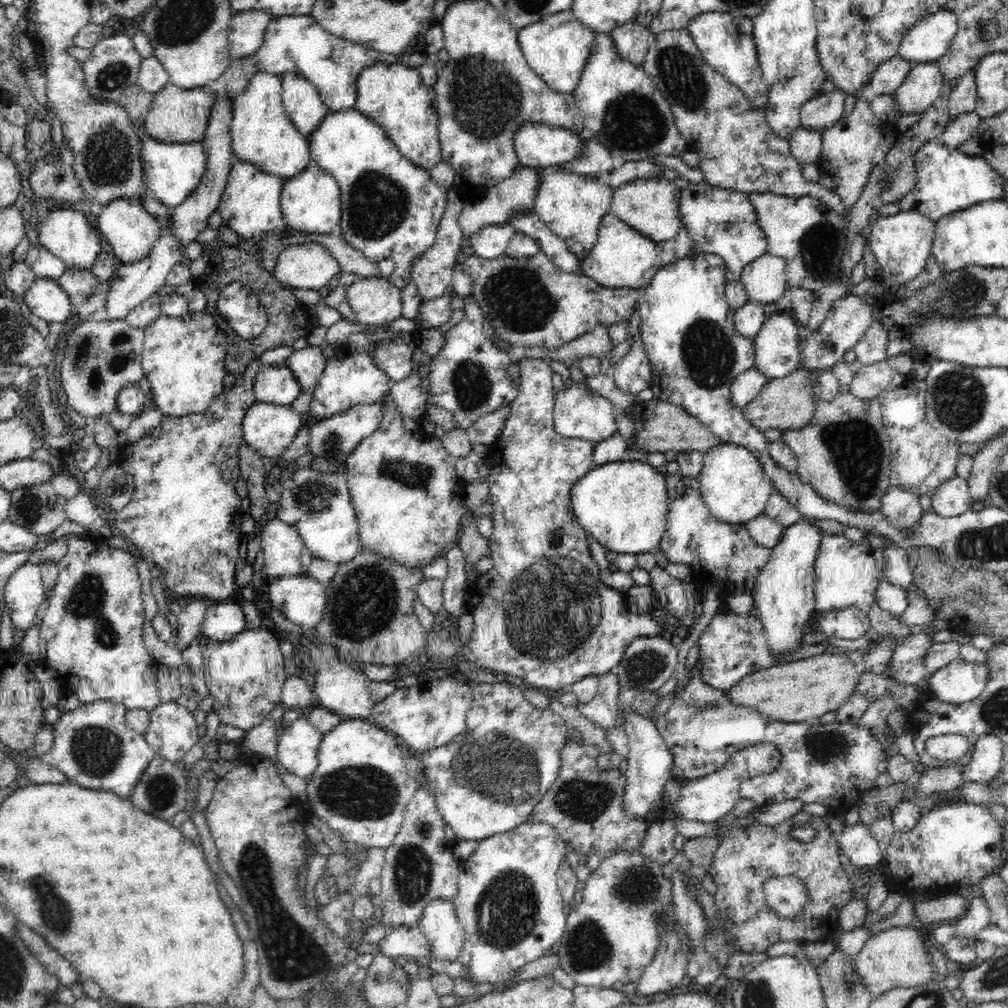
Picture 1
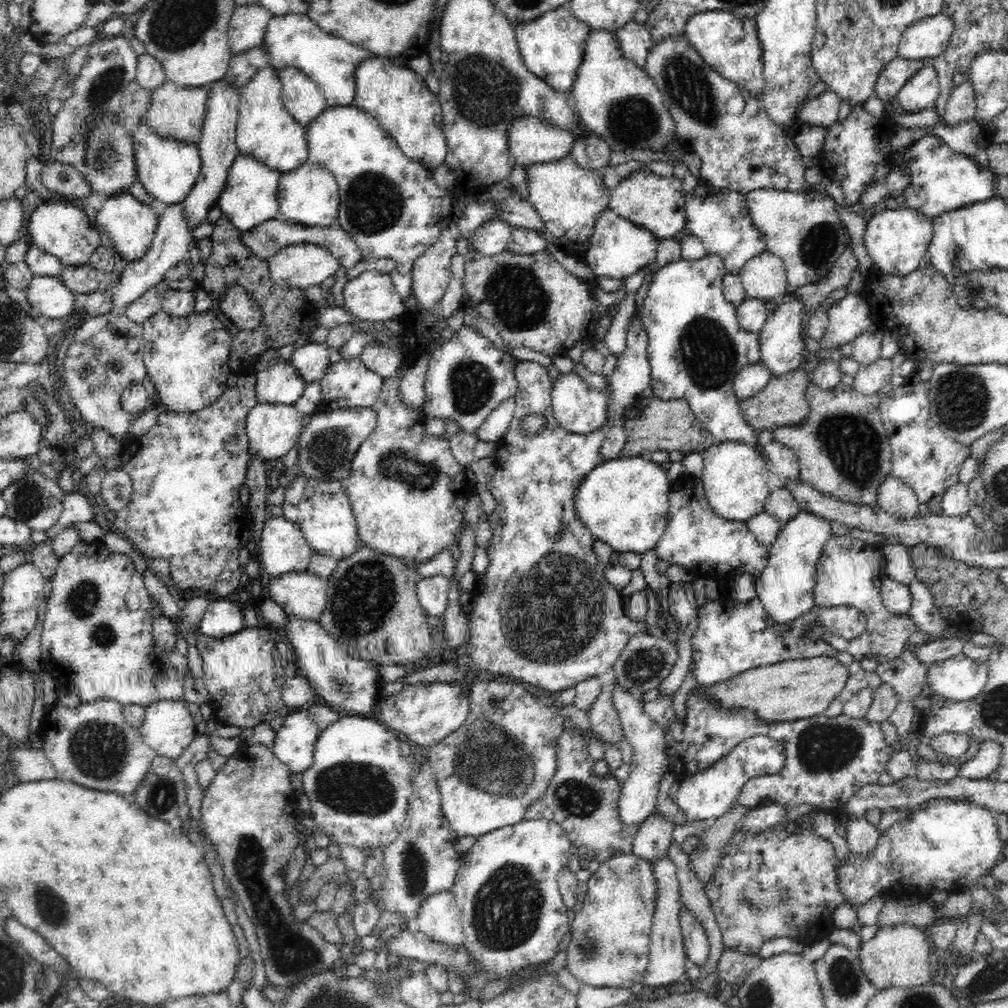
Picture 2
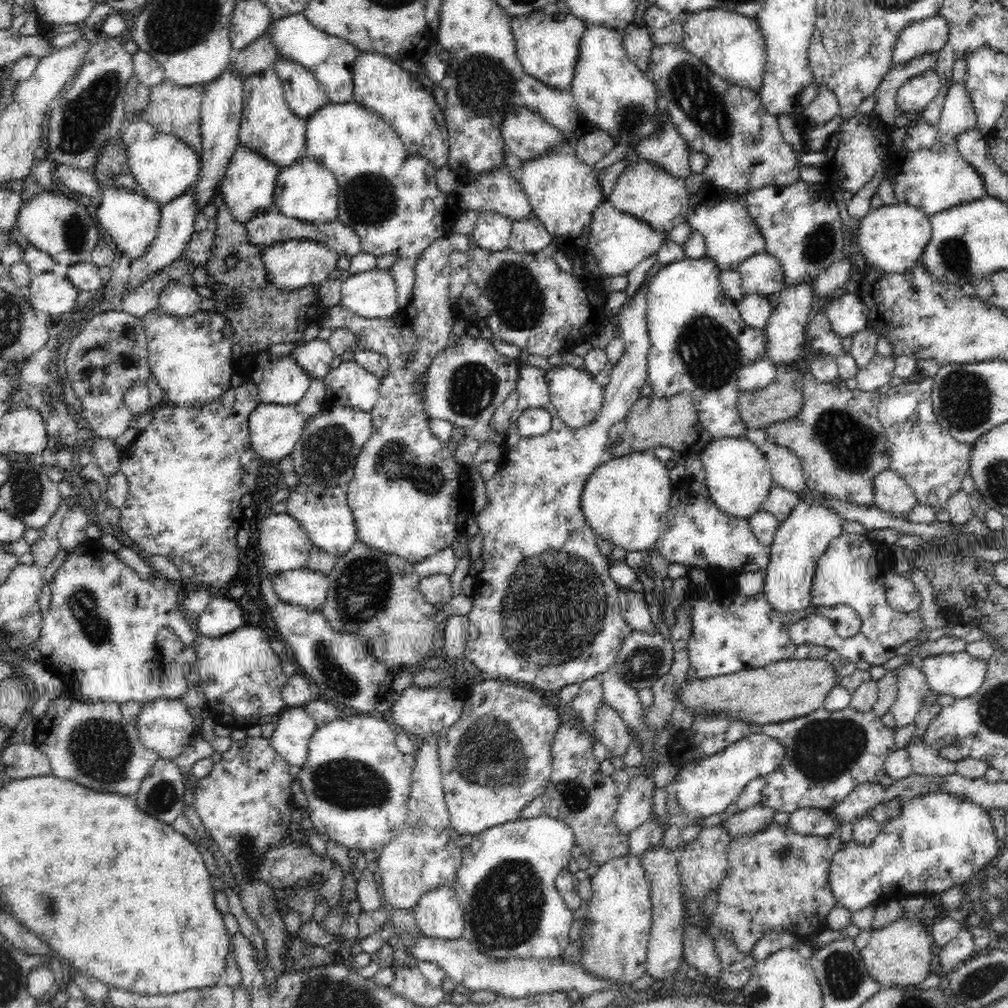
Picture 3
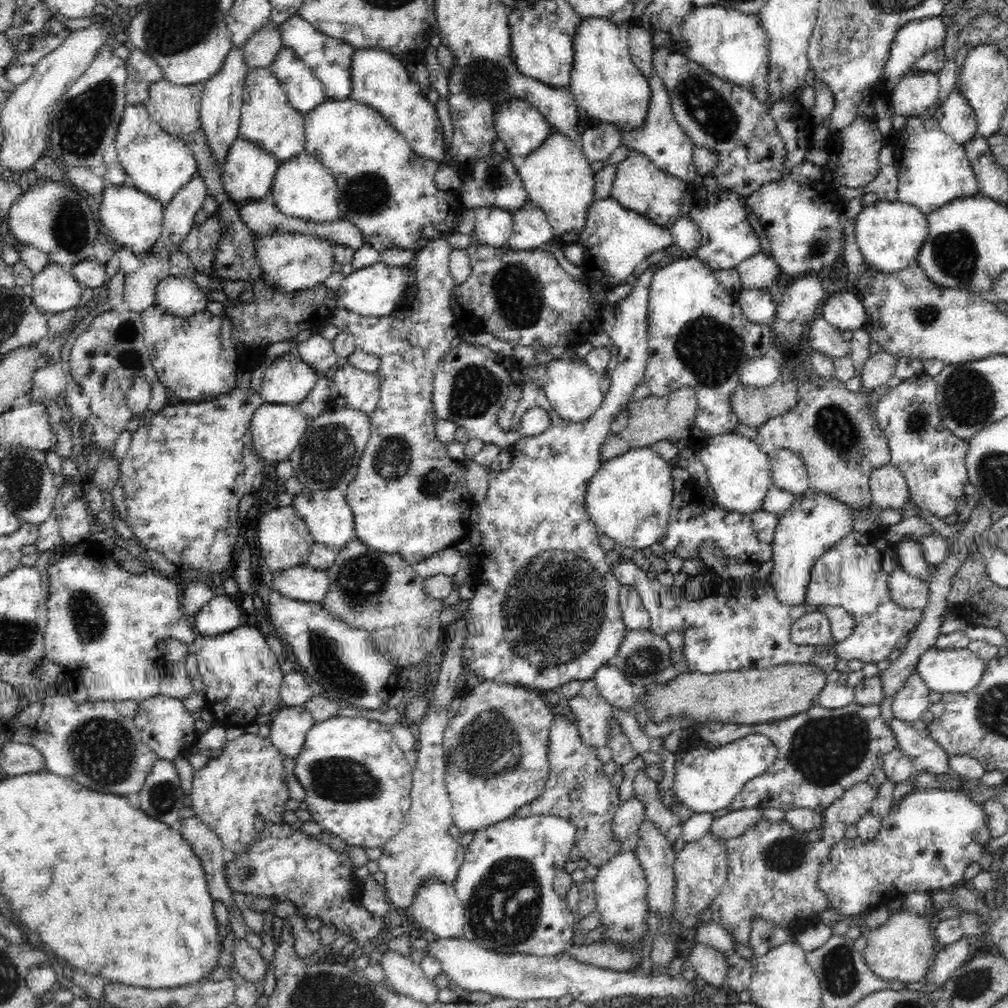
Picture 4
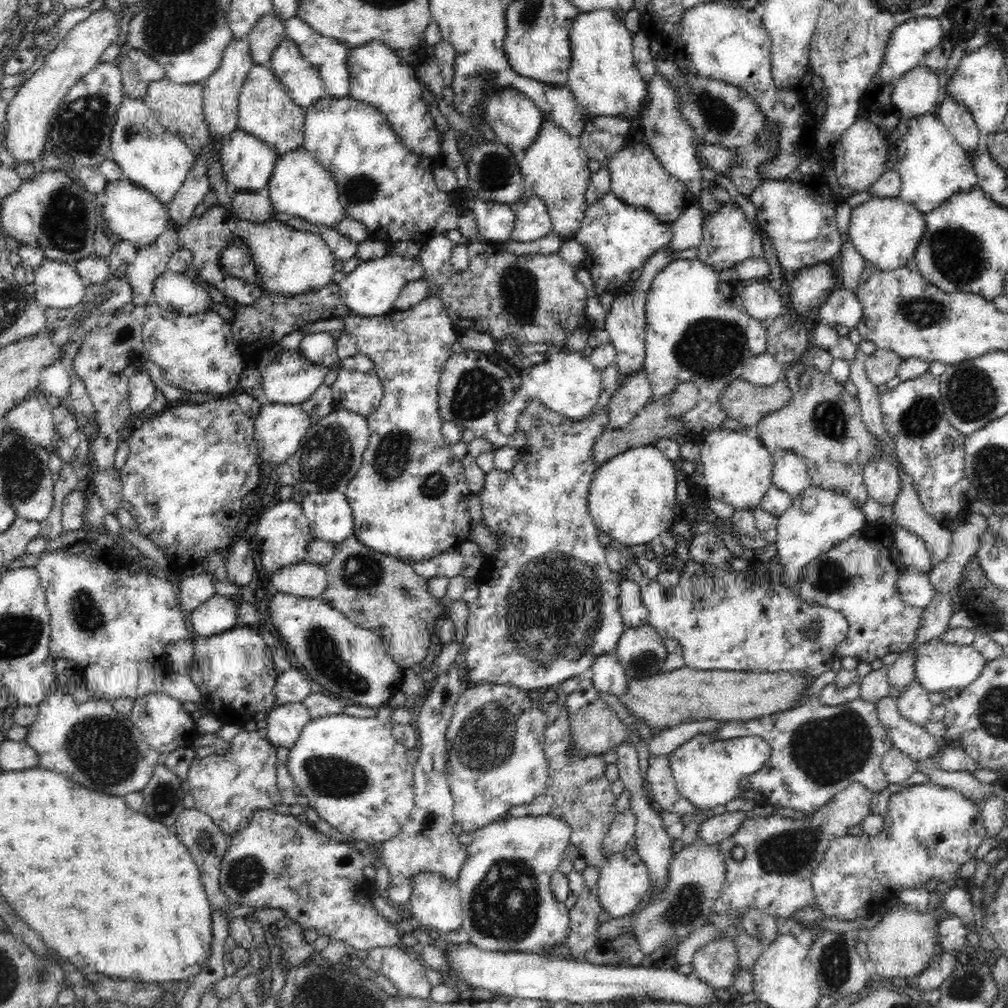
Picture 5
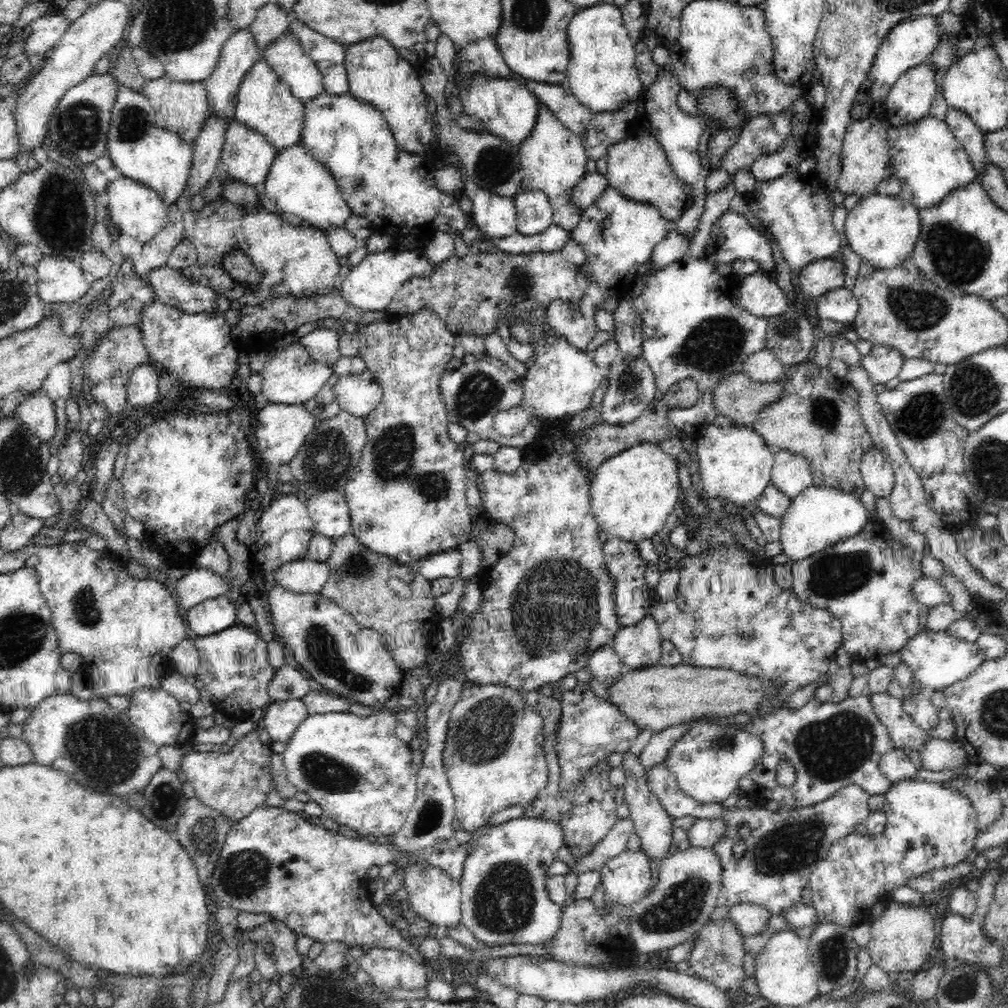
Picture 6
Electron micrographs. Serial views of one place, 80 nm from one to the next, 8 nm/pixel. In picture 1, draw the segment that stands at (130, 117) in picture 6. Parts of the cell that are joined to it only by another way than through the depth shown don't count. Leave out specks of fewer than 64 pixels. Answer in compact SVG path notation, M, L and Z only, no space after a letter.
M137 124L137 136L141 142L143 177L147 186L147 192L153 198L157 198L162 204L176 208L180 206L187 196L190 196L207 167L206 151L201 141L188 143L164 143L146 134L144 126Z

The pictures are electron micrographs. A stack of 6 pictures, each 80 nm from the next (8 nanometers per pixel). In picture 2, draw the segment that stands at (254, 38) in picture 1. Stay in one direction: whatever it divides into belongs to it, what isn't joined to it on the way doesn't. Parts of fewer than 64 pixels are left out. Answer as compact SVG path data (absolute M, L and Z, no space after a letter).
M258 2L237 7L227 28L228 42L233 54L262 45L272 18L272 14Z

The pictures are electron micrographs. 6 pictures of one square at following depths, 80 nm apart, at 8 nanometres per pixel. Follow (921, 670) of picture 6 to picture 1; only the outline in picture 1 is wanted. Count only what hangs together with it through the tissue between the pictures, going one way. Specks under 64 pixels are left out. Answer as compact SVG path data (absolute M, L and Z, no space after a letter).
M958 657L933 672L928 680L930 690L938 699L950 704L962 704L978 698L989 678L986 663L972 664Z

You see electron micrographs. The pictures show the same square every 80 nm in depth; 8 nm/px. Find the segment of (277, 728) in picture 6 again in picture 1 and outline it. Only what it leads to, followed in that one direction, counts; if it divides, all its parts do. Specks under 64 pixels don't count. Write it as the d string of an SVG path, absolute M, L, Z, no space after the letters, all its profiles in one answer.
M303 716L281 728L275 758L291 773L308 780L318 764L318 749L323 734Z

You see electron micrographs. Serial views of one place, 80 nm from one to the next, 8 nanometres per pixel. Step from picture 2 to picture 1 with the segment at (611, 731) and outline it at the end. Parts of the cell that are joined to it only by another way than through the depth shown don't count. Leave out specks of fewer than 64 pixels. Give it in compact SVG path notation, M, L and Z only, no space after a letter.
M608 672L599 677L596 696L590 702L577 704L576 707L583 716L605 731L608 728L614 728L616 727L616 716L618 716L619 690L616 672Z

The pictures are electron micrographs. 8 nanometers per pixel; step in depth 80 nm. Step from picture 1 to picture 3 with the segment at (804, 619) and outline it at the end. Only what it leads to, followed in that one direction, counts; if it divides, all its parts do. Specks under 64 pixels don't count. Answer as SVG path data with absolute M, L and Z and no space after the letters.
M801 498L800 504L779 524L770 546L771 557L762 586L770 607L785 613L798 612L811 605L811 586L818 559L826 552L829 543L843 533L844 522L836 511L813 502L811 498Z

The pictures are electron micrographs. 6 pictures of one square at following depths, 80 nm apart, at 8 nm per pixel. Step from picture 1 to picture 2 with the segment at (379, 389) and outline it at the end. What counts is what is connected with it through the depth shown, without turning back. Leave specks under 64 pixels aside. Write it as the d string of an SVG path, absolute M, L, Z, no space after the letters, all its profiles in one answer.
M360 358L341 359L335 364L331 364L327 374L320 380L322 401L333 411L340 409L373 409L373 405L378 401L384 386L384 379L362 363Z

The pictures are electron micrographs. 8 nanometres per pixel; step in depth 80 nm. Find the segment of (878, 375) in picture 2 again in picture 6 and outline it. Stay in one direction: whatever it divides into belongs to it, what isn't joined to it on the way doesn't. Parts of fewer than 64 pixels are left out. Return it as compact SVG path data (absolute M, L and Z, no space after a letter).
M873 345L868 356L863 357L862 366L874 384L886 384L901 372L905 358L891 346Z

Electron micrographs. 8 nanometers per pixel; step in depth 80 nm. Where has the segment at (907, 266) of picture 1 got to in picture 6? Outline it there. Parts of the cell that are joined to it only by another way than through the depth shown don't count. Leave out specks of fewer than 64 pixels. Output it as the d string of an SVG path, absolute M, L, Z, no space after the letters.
M871 193L862 197L847 212L845 222L845 242L867 260L874 268L888 270L897 267L911 256L920 236L920 209L905 201L900 194L894 196Z

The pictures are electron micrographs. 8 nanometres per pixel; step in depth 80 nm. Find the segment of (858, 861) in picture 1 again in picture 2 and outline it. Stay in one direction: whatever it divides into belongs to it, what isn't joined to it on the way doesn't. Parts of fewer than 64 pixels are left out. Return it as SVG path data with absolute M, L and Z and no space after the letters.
M864 817L850 818L847 825L846 843L850 854L868 856L874 852L881 836L878 827L869 823Z

